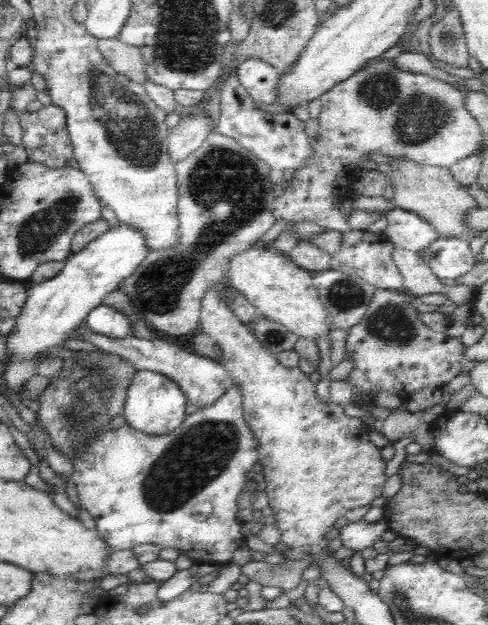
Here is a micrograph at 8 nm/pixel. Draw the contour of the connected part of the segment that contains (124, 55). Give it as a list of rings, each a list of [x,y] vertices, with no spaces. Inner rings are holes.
[[[100,39],[97,44],[104,62],[118,75],[138,85],[148,81],[143,55],[136,47],[121,43],[118,39]]]

